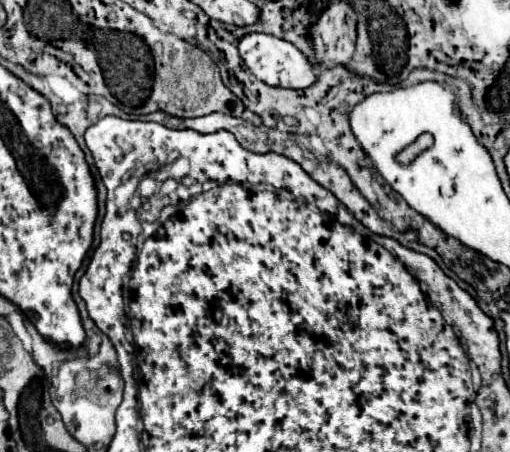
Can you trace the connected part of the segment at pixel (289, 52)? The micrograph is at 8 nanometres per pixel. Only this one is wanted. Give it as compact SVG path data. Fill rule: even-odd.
M248 33L238 43L240 57L244 59L246 67L264 83L272 87L288 87L288 89L306 89L316 81L312 67L308 65L308 59L288 41L266 35L266 33Z

